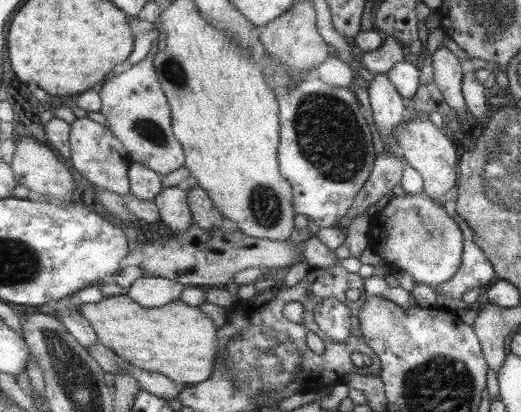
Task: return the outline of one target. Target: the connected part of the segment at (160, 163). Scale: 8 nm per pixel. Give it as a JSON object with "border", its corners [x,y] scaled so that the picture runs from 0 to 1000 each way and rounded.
{"border":[[[282,138],[255,155],[248,170],[209,189],[190,216],[196,233],[194,269],[205,308],[232,342],[253,393],[307,425],[355,403],[355,369],[332,323],[326,252],[290,141]]]}

